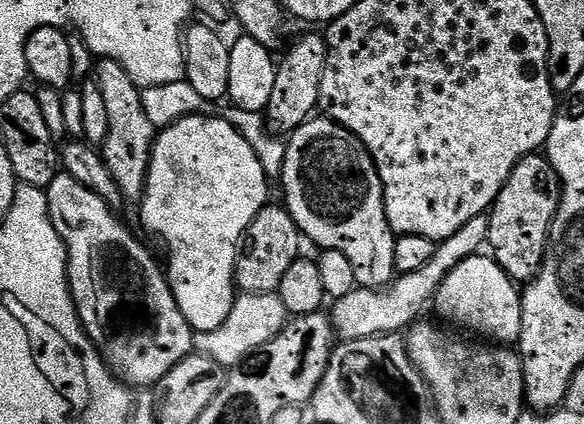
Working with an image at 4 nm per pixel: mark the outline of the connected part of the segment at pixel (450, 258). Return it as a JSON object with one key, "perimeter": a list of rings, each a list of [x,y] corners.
{"perimeter":[[[480,215],[463,225],[463,228],[457,230],[451,237],[442,240],[431,261],[421,269],[413,270],[406,275],[398,274],[384,289],[354,287],[351,293],[347,293],[347,297],[338,299],[332,304],[331,318],[334,332],[345,341],[404,332],[420,316],[418,314],[421,309],[436,298],[438,289],[450,275],[451,270],[467,257],[478,254],[488,242],[488,237],[489,216]]]}

